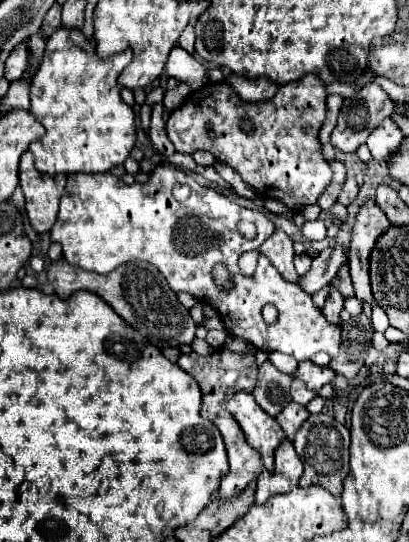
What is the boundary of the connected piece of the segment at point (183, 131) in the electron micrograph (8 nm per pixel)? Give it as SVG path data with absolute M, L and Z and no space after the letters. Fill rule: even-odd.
M314 73L278 87L272 99L258 103L244 103L226 83L210 83L190 93L186 101L170 113L166 133L176 151L190 155L198 149L210 151L216 159L234 167L260 197L274 197L290 209L300 211L304 205L316 203L332 177L332 169L322 157L318 143L318 129L326 115L326 97L326 83ZM244 117L250 117L254 123L252 135L240 131ZM206 125L212 125L216 139L206 137Z

